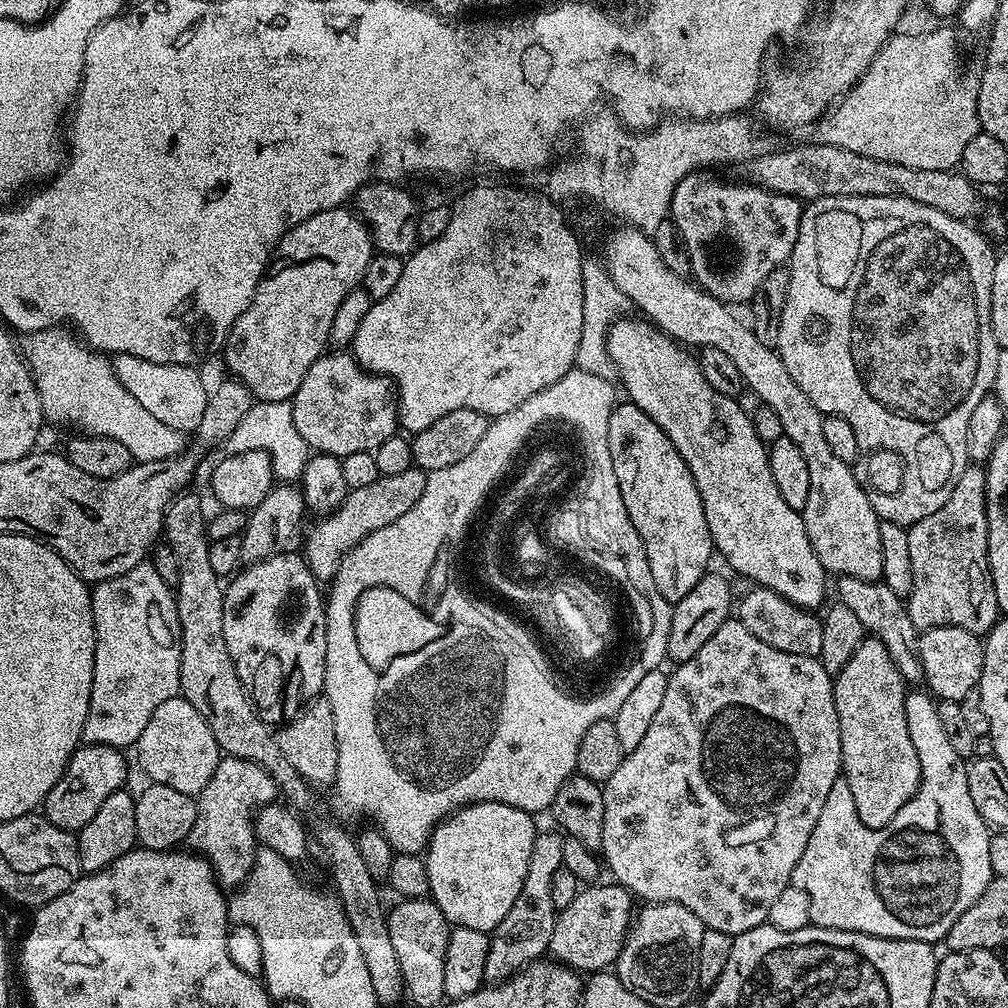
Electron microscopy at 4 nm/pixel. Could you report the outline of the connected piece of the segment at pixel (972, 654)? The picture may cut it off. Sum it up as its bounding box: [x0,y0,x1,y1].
[918,624,984,702]

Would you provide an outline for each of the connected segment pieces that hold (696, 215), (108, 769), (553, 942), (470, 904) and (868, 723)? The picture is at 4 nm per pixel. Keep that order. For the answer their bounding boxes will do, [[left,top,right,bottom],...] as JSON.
[[670,170,805,306],[42,744,128,834],[548,882,634,974],[422,800,538,933],[832,638,920,828]]

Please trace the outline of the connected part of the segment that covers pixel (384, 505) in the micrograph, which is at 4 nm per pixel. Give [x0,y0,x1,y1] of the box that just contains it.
[302,466,428,581]

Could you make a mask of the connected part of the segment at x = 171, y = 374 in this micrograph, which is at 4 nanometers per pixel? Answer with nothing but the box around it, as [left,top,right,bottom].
[111,352,209,434]

